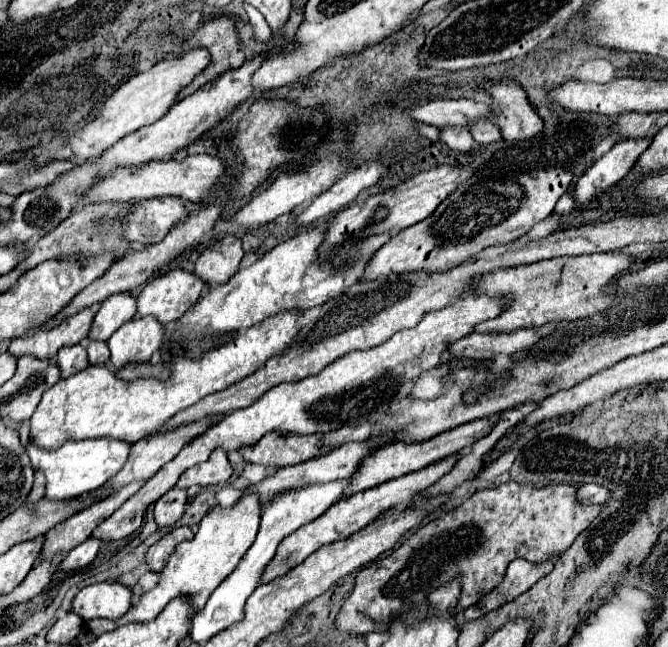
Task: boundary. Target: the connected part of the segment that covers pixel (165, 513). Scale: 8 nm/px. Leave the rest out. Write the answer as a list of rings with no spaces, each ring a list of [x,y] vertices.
[[[170,489],[156,501],[154,521],[160,529],[170,529],[186,511],[186,493],[182,489]]]

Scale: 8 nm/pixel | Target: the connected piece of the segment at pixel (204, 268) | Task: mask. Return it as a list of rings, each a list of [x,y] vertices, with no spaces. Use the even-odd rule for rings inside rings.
[[[228,235],[228,237],[216,241],[214,245],[210,245],[208,249],[204,249],[200,253],[200,257],[196,261],[196,271],[194,273],[208,287],[224,285],[238,271],[242,255],[244,255],[242,241],[238,237]]]

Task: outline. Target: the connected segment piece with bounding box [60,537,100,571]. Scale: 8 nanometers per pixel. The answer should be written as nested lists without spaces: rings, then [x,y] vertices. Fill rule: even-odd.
[[[90,537],[88,541],[84,541],[84,543],[80,543],[78,547],[74,547],[74,549],[62,559],[60,569],[62,569],[62,571],[78,571],[78,569],[84,569],[86,565],[90,565],[90,563],[94,561],[98,549],[100,549],[100,541],[94,539],[94,537]]]

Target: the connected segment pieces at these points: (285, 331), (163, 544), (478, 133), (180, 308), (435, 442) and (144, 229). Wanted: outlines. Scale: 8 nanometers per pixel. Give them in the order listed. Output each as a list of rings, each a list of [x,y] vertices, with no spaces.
[[[284,311],[264,319],[258,327],[240,331],[234,341],[208,351],[202,359],[192,361],[188,357],[176,357],[172,361],[172,375],[164,383],[156,379],[138,379],[128,383],[116,379],[106,365],[86,367],[76,375],[58,381],[42,395],[38,409],[30,417],[30,443],[46,451],[54,451],[66,441],[98,437],[114,437],[116,441],[136,443],[178,411],[194,405],[210,393],[238,383],[238,379],[254,373],[270,357],[282,353],[298,333],[296,319],[298,311]]]
[[[178,527],[172,529],[170,533],[166,533],[158,543],[154,543],[148,553],[146,553],[146,563],[152,571],[162,571],[166,567],[166,557],[170,557],[170,553],[174,553],[174,549],[186,541],[192,539],[194,533],[190,527]]]
[[[484,119],[478,121],[476,125],[472,125],[472,127],[470,127],[470,133],[472,133],[474,141],[476,141],[478,145],[482,145],[482,147],[492,145],[492,143],[496,143],[496,141],[502,141],[500,129],[498,129],[494,123],[484,121]]]
[[[172,269],[166,275],[160,275],[142,289],[136,297],[138,309],[134,317],[156,317],[162,325],[182,317],[196,301],[206,293],[206,285],[198,281],[194,273],[184,269]]]
[[[496,413],[496,415],[490,415],[490,417],[484,417],[484,419],[474,419],[474,421],[470,421],[470,423],[458,425],[458,427],[446,431],[446,433],[440,433],[440,435],[432,437],[430,441],[420,441],[420,443],[410,443],[410,445],[398,441],[398,443],[384,445],[382,449],[376,449],[372,455],[368,455],[368,457],[362,461],[360,469],[352,475],[352,485],[348,487],[348,491],[344,493],[344,497],[352,495],[352,493],[358,493],[358,491],[366,491],[366,489],[370,489],[370,487],[376,487],[376,485],[380,485],[380,483],[384,483],[384,481],[402,477],[402,475],[406,475],[406,473],[418,471],[418,469],[422,469],[422,467],[426,467],[426,465],[432,465],[432,463],[436,463],[436,461],[440,461],[440,459],[444,459],[444,457],[448,457],[448,455],[458,453],[458,451],[464,449],[464,447],[470,447],[474,439],[478,441],[478,437],[484,437],[484,433],[490,431],[490,425],[494,425],[494,417],[498,417],[498,413]]]
[[[160,197],[136,201],[134,211],[128,215],[126,237],[140,245],[158,243],[170,229],[190,215],[192,207],[180,197]]]

